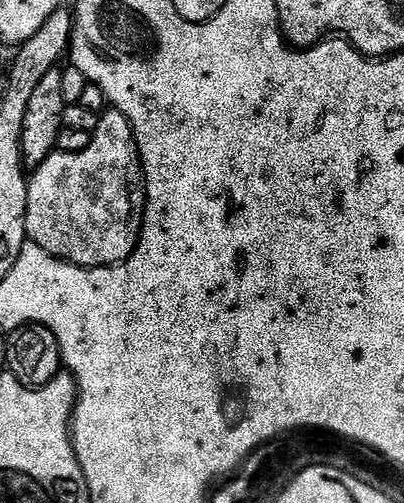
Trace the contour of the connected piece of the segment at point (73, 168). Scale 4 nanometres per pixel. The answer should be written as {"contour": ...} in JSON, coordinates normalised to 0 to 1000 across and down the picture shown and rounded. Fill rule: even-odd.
{"contour":[[[265,217],[245,233],[243,252],[223,270],[218,294],[186,306],[136,302],[72,348],[69,414],[64,416],[64,471],[109,501],[153,521],[218,535],[292,529],[337,493],[351,467],[351,439],[361,419],[361,348],[351,344],[351,312],[332,276],[327,247],[295,219]]]}

